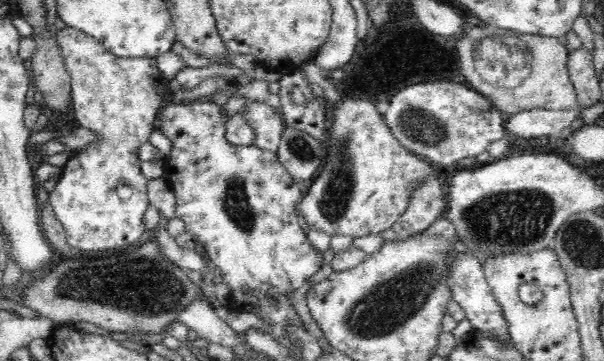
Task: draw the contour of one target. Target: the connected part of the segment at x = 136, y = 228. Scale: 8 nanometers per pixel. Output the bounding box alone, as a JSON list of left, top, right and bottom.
[49,25,172,250]

